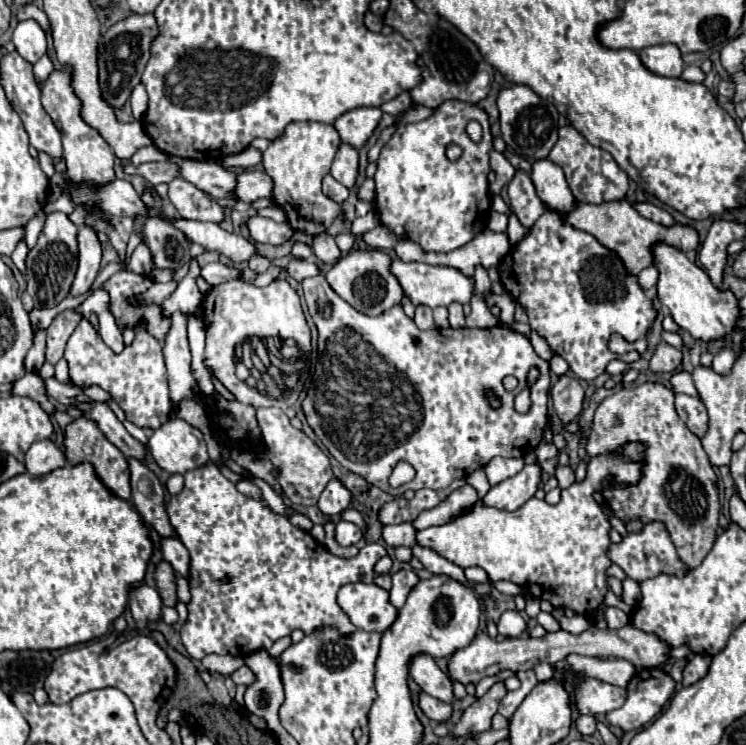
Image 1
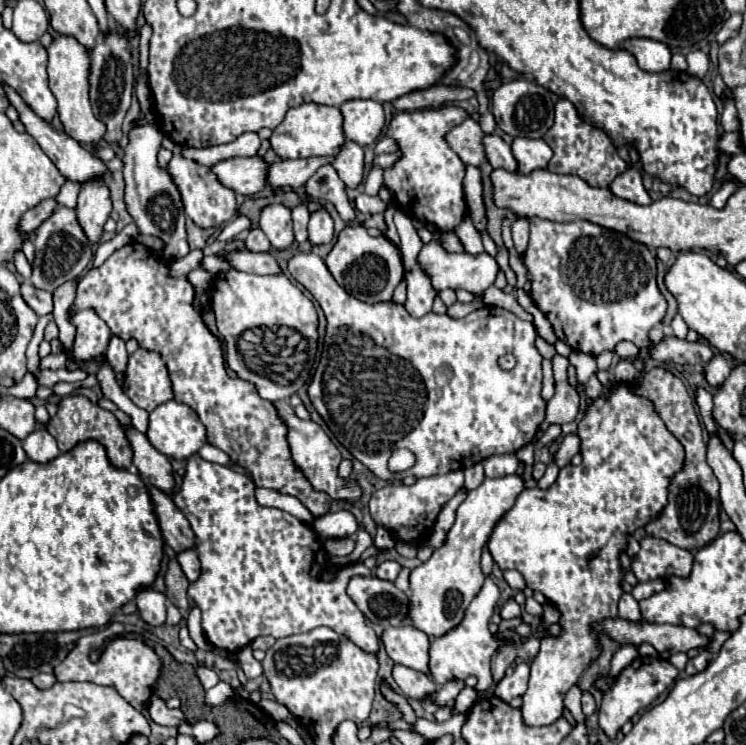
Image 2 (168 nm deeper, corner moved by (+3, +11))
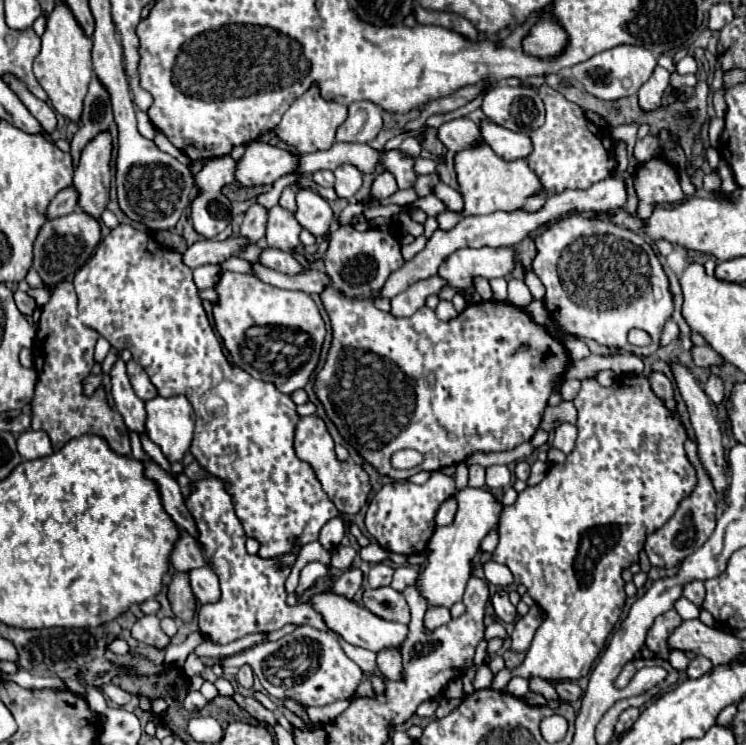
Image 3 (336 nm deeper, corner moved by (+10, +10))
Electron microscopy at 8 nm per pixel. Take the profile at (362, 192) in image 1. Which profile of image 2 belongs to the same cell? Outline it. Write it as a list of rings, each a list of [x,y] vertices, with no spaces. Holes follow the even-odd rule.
[[[399,151],[390,154],[377,155],[373,160],[373,166],[382,166],[382,168],[388,169],[394,165],[399,157],[401,157]]]

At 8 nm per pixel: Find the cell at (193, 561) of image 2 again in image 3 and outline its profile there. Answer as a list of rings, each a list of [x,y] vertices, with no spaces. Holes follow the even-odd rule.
[[[210,566],[190,570],[190,584],[192,592],[198,598],[200,604],[218,602],[220,600],[220,580],[216,578],[216,572]]]

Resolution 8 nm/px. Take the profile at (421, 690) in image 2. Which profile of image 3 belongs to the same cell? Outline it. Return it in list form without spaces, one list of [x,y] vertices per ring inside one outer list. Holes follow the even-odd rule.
[[[380,650],[376,654],[376,668],[388,680],[402,678],[402,656],[400,650]]]

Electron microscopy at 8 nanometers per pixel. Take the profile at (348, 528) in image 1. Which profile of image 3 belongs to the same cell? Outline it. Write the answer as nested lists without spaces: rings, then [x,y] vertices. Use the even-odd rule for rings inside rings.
[[[332,518],[324,524],[324,528],[320,530],[320,544],[326,548],[326,550],[334,550],[342,538],[346,534],[346,526],[342,522],[342,518]]]

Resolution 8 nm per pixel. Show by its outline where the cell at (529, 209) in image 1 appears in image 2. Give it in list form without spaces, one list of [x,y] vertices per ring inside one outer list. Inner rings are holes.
[[[485,135],[485,153],[489,157],[489,163],[495,169],[507,169],[509,173],[517,173],[517,161],[511,153],[511,145],[507,145],[499,135]]]

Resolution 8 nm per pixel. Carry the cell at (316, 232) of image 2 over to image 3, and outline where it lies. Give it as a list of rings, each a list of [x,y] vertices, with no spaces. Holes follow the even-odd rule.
[[[298,188],[296,192],[296,220],[310,230],[314,236],[324,236],[332,224],[332,208],[328,200],[308,188]]]

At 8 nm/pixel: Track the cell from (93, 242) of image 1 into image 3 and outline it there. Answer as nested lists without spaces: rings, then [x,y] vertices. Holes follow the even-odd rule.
[[[110,130],[96,134],[84,148],[74,172],[74,188],[78,190],[78,204],[94,218],[106,210],[110,190],[110,156],[112,134]]]

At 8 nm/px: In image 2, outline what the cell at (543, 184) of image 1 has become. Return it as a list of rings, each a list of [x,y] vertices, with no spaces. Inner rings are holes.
[[[517,137],[511,145],[513,155],[519,163],[519,171],[523,175],[535,171],[535,169],[547,169],[553,153],[551,147],[543,139],[523,139]]]

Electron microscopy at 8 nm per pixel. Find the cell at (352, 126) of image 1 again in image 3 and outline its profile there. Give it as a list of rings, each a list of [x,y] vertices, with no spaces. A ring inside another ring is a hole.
[[[352,102],[348,118],[336,132],[336,142],[372,142],[382,130],[382,108],[374,102]]]

